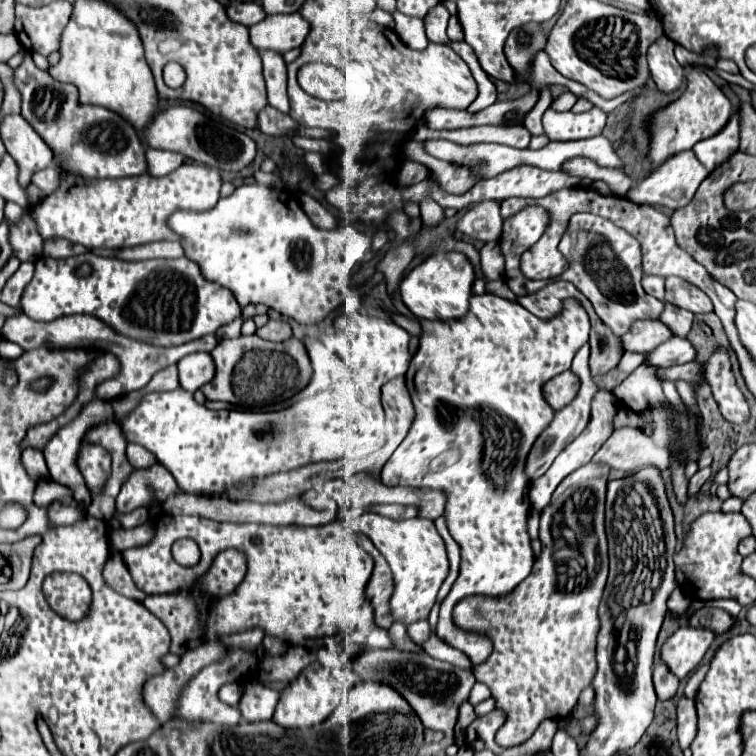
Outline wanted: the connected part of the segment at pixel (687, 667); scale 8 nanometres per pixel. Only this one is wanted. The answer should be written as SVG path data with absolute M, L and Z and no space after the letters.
M684 625L666 639L660 649L660 659L678 679L684 679L704 659L714 637L716 635L708 629L692 629Z

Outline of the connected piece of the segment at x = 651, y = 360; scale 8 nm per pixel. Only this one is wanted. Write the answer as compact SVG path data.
M672 337L658 345L652 353L646 355L646 363L654 367L672 367L672 365L682 365L692 361L692 345L688 345L686 339Z

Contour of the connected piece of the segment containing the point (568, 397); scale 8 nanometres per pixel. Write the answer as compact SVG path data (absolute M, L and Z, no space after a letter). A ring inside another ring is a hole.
M564 371L560 375L556 375L552 381L544 383L544 389L542 389L542 395L546 399L546 403L558 411L562 407L566 407L578 393L578 387L580 387L580 381L578 377L572 373L572 371Z

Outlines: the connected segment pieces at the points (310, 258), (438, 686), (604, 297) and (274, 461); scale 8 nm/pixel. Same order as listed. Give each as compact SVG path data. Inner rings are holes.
M252 183L252 185L242 185L242 187L238 187L230 197L220 199L214 209L208 209L208 211L202 211L202 213L198 213L198 211L176 211L176 213L168 219L168 225L180 235L180 243L182 243L182 249L184 249L186 257L192 259L192 261L196 261L196 263L200 265L204 277L210 279L210 281L216 281L216 283L224 285L226 289L230 289L230 291L236 295L236 299L238 299L238 303L240 303L242 307L246 307L246 305L250 305L250 303L252 303L252 305L262 303L262 305L266 305L266 307L278 311L282 317L294 319L296 323L314 325L314 323L324 321L324 319L326 319L332 311L336 311L336 309L340 307L340 303L342 303L340 291L338 291L338 289L340 289L338 267L332 265L332 261L328 261L328 251L326 251L326 247L328 247L328 243L326 243L328 233L334 233L334 231L326 231L326 229L314 227L314 225L310 223L310 219L306 217L306 213L300 209L298 199L296 199L292 193L288 193L288 191L274 191L274 189L256 185L256 183Z
M366 649L364 653L352 659L352 673L353 686L361 681L378 681L396 689L416 711L426 729L442 731L450 739L454 737L454 725L460 701L468 699L468 693L476 683L472 669L460 669L426 654L400 649ZM422 665L426 667L422 669ZM424 675L428 675L426 681Z
M576 213L562 237L562 255L570 261L562 279L570 281L592 303L596 315L614 335L622 337L634 321L656 319L662 313L664 301L650 297L640 285L644 275L640 243L612 221L594 213Z
M380 319L380 365L378 359L376 363L370 359L370 369L368 365L362 365L362 369L356 365L354 369L348 359L328 351L318 339L306 337L304 345L312 359L314 375L304 393L312 395L302 397L300 401L279 411L214 411L196 403L194 395L182 387L169 392L148 393L141 399L136 411L132 411L120 425L126 441L144 445L156 455L160 465L138 469L134 475L130 475L116 497L116 511L126 515L136 507L148 507L152 501L162 503L170 493L178 493L180 489L194 495L224 495L230 489L230 501L282 503L312 489L320 477L322 481L338 477L338 473L334 475L334 463L318 461L336 461L342 459L342 455L342 463L354 465L354 473L366 473L364 467L368 465L368 457L376 453L372 451L374 441L368 437L374 433L370 429L378 427L378 433L382 433L386 441L384 413L380 413L384 411L380 403L380 387L386 381L406 373L410 363L408 341L408 331L398 327L394 321ZM364 417L376 419L366 423ZM258 477L264 479L254 481L252 487L240 485Z

